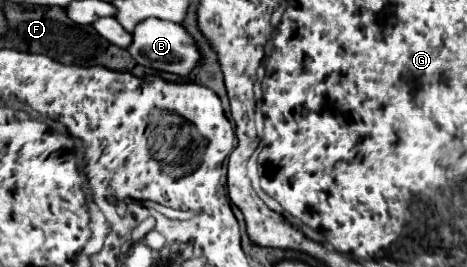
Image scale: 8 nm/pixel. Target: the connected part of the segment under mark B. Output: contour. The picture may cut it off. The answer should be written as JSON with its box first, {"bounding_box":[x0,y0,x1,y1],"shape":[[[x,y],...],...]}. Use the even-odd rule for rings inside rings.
{"bounding_box":[126,18,200,76],"shape":[[[148,18],[136,24],[136,28],[132,30],[132,44],[126,50],[140,66],[152,68],[156,72],[172,72],[178,76],[188,76],[190,70],[200,60],[200,52],[192,36],[188,36],[180,24],[158,20],[158,18]]]}

